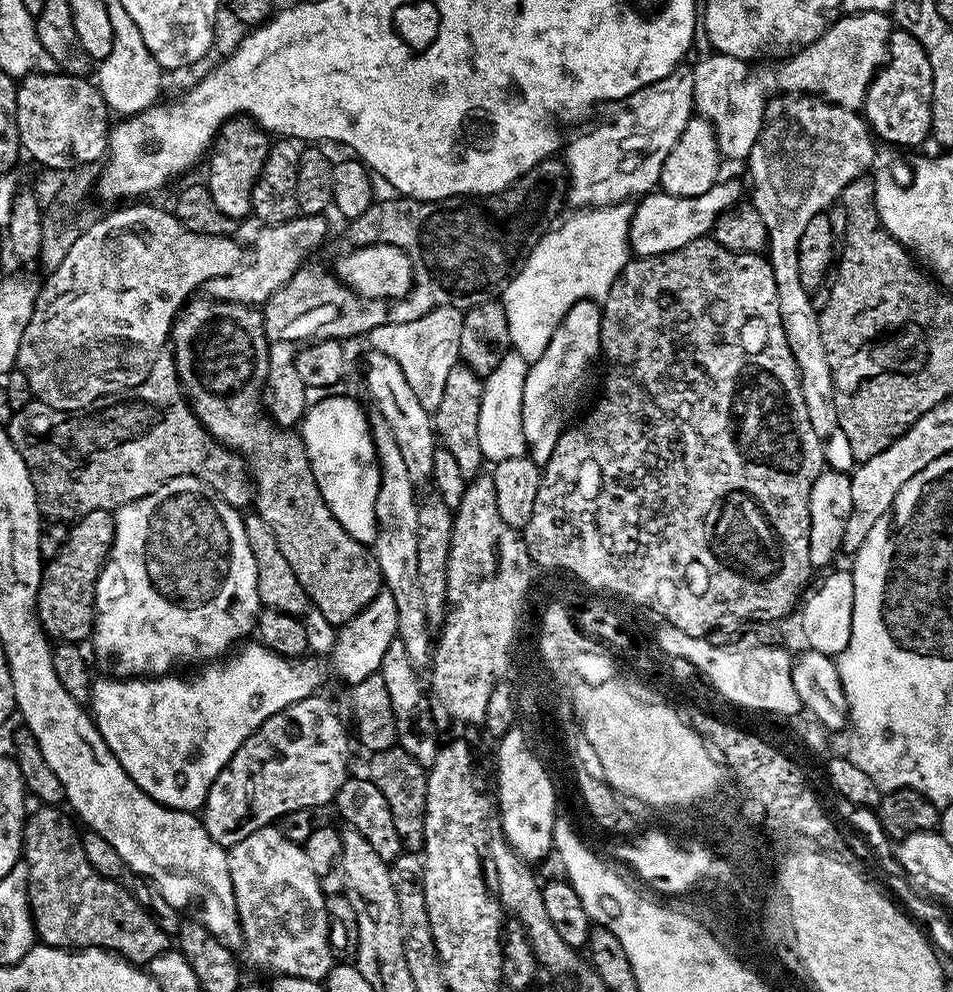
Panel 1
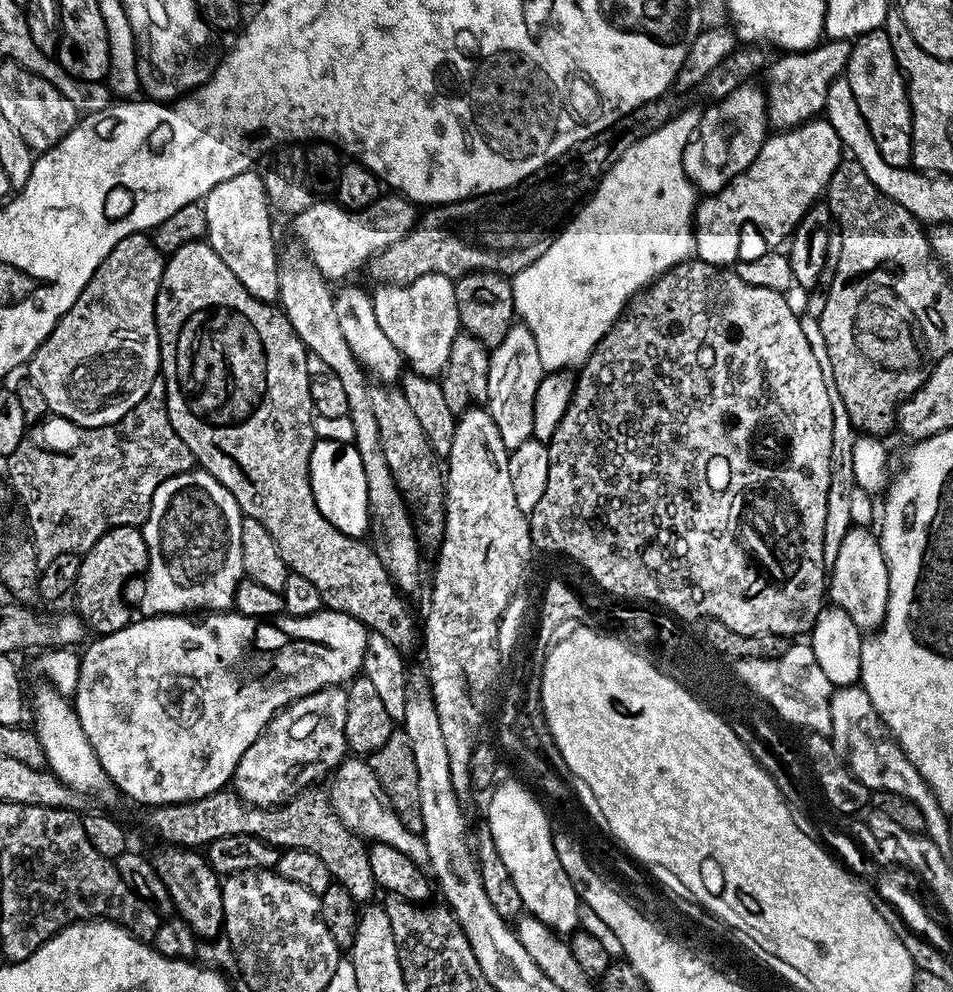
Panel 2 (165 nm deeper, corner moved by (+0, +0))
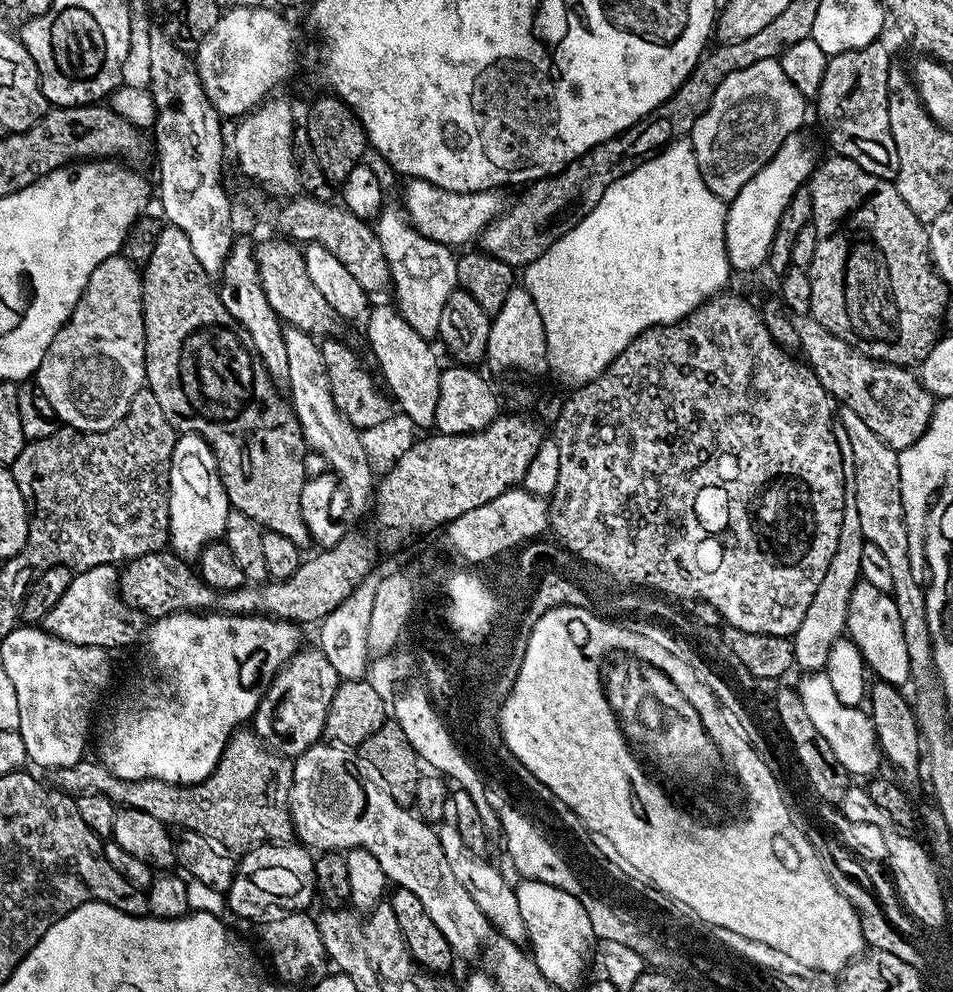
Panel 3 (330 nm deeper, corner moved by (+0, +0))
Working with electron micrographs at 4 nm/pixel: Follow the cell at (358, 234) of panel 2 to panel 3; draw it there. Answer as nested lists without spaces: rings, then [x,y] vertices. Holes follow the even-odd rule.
[[[409,179],[404,188],[404,208],[409,221],[426,238],[439,244],[457,246],[468,244],[472,239],[483,237],[486,226],[500,217],[506,200],[496,190],[487,192],[455,192],[442,186],[434,186],[425,180]]]

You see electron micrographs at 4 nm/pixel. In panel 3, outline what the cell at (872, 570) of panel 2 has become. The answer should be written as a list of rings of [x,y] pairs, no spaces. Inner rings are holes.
[[[861,579],[850,594],[847,635],[858,646],[867,671],[876,675],[877,681],[904,686],[912,679],[910,653],[906,650],[906,634],[902,634],[902,618],[898,606],[889,593],[878,590]]]

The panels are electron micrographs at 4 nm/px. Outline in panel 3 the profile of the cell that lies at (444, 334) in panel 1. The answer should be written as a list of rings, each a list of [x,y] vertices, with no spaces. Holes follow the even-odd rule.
[[[381,212],[374,224],[376,237],[382,242],[382,250],[388,259],[394,288],[396,284],[394,304],[415,332],[432,338],[438,333],[438,322],[442,322],[442,306],[446,306],[446,298],[458,288],[457,257],[452,256],[453,249],[449,245],[426,238],[411,224],[407,215],[397,212]]]

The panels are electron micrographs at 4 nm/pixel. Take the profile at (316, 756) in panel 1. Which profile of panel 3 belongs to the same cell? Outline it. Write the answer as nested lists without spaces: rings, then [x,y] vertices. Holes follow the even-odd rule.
[[[305,647],[296,653],[272,681],[262,702],[256,708],[254,731],[269,748],[281,756],[295,758],[324,736],[326,714],[334,694],[338,690],[341,678],[319,647]]]

